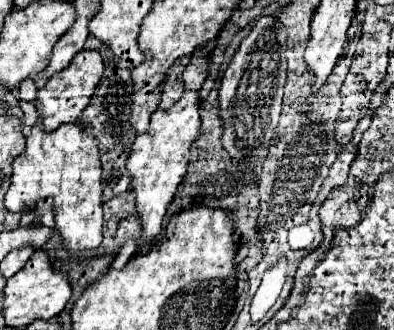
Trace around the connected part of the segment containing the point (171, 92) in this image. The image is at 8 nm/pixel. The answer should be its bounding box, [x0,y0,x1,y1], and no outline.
[159,66,183,110]

